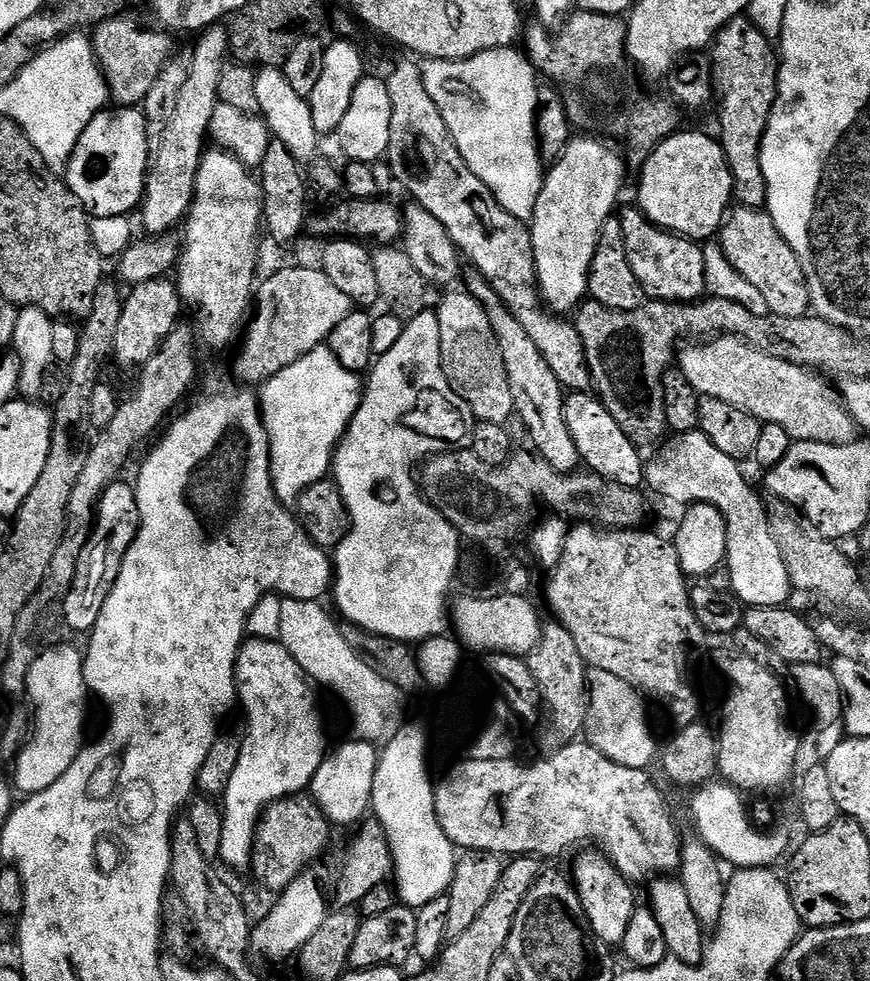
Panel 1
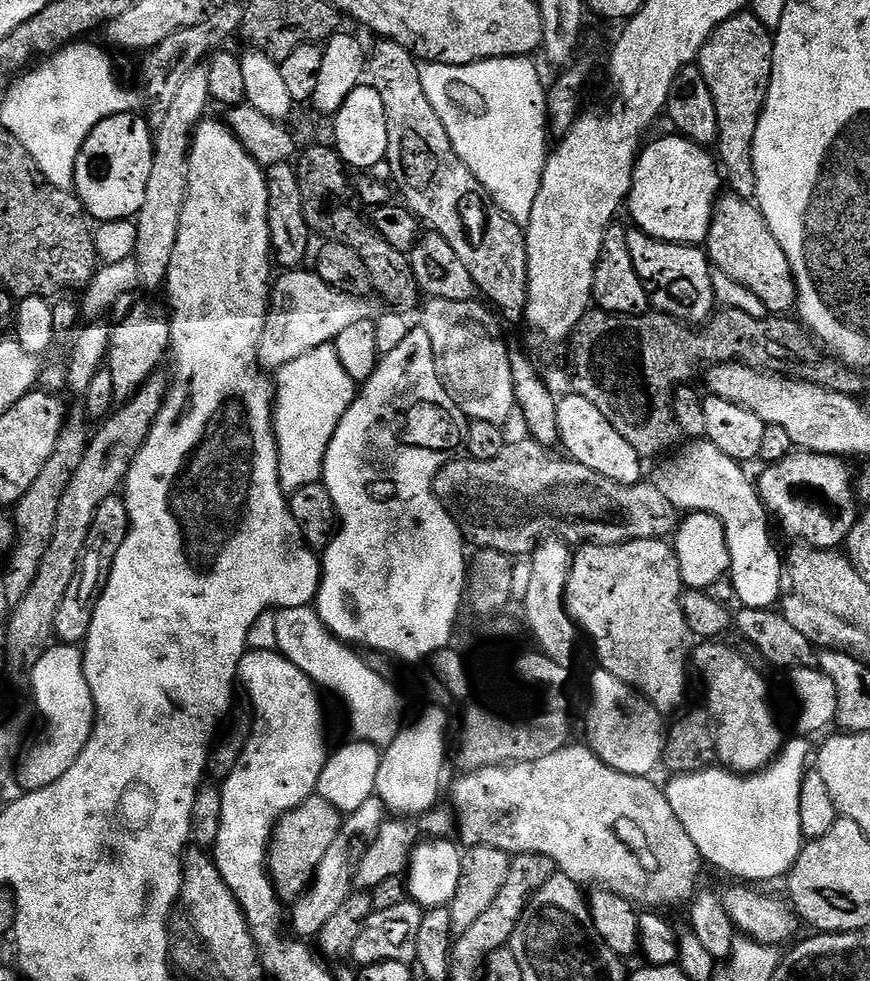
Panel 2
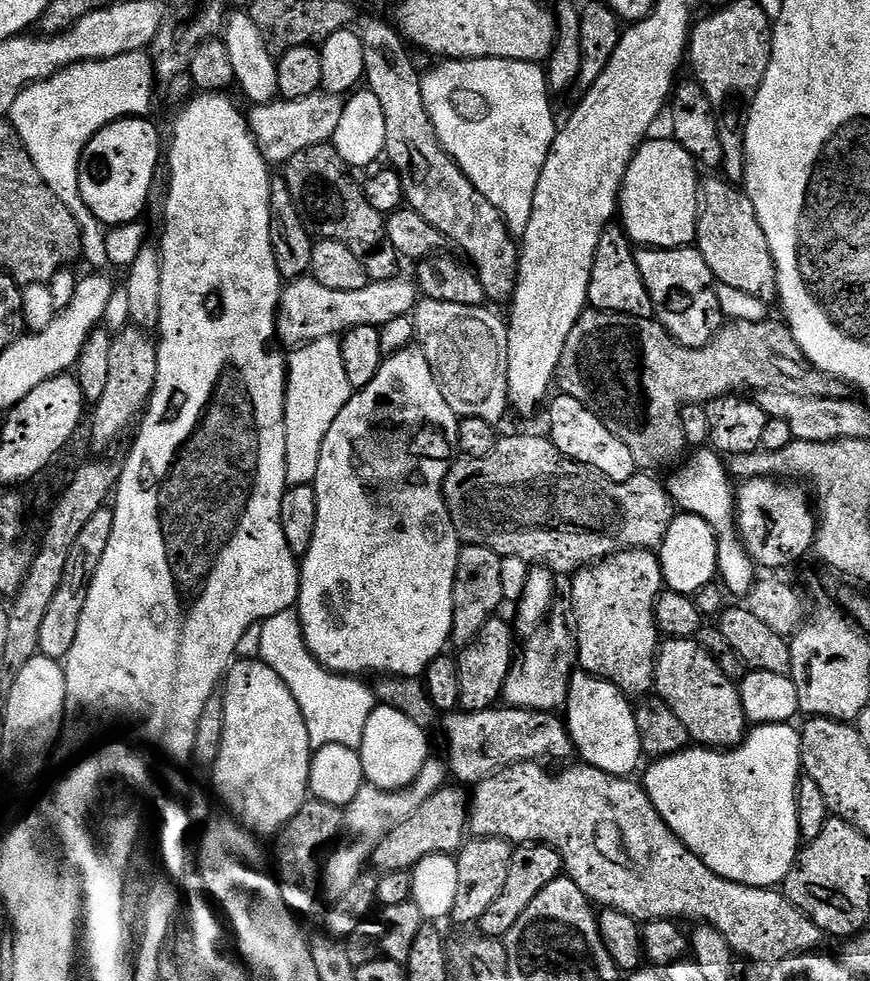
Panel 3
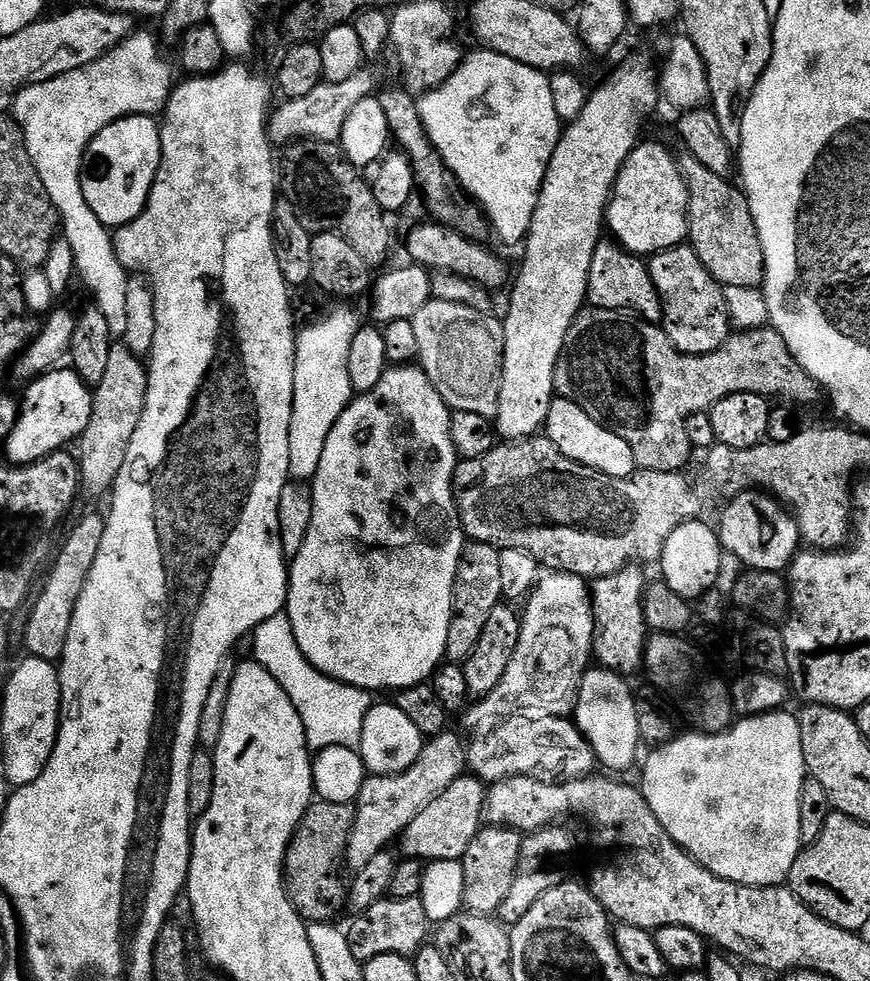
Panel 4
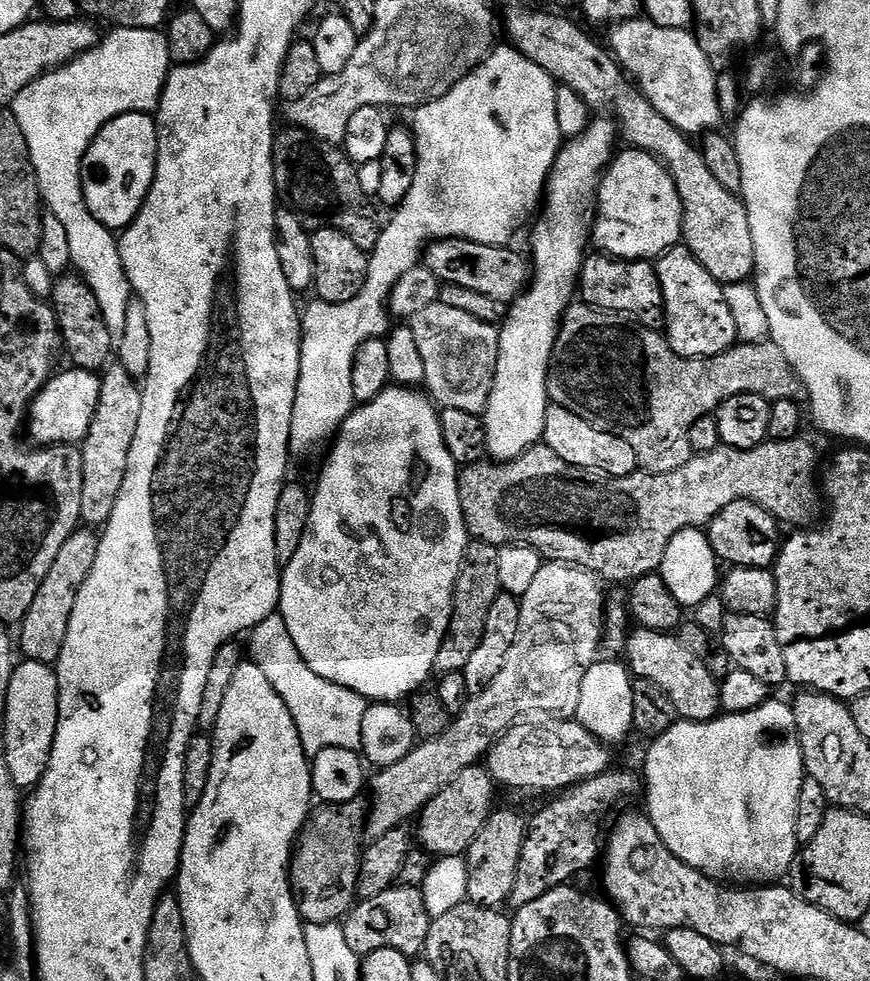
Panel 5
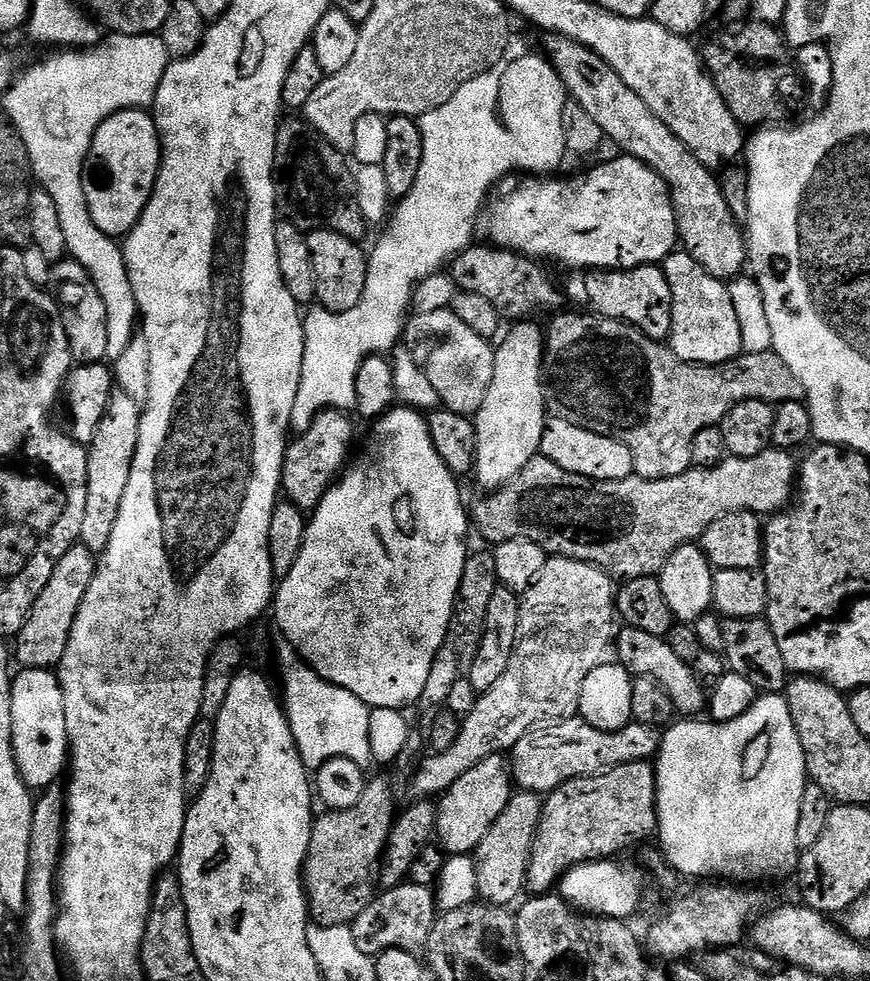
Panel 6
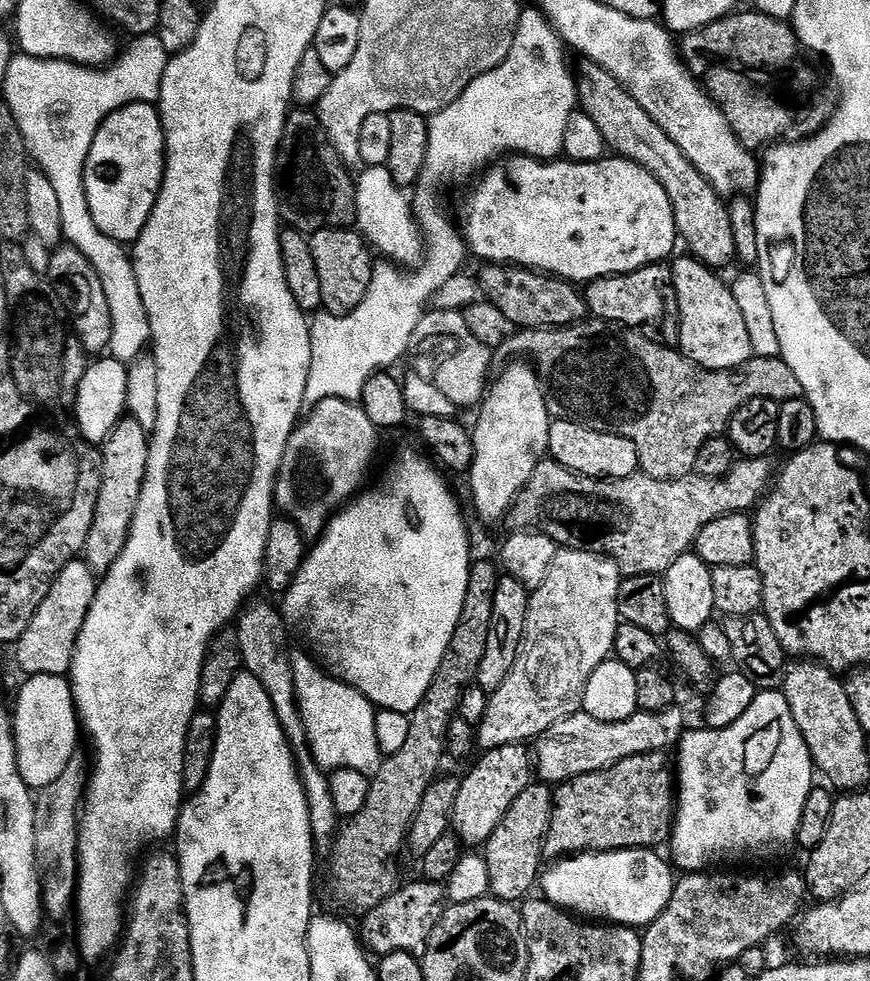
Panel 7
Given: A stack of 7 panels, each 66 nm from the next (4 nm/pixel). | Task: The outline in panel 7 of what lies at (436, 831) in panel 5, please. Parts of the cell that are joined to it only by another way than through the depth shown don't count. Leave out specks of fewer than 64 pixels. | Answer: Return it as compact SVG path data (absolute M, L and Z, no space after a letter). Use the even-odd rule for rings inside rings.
M507 744L489 748L483 753L484 757L468 773L463 773L458 798L454 802L451 826L451 831L460 840L461 845L468 847L469 844L472 847L469 849L476 850L485 844L490 838L490 834L494 834L498 822L502 822L502 818L506 818L506 810L510 810L510 806L514 806L514 798L518 798L518 794L522 794L522 790L526 790L526 786L533 783L534 756L529 749L528 752L526 749L524 744Z

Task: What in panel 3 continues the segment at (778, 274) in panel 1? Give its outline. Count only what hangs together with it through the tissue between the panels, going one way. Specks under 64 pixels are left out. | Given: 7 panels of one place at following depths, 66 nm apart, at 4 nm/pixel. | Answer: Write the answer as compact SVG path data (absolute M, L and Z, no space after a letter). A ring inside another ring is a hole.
M719 179L703 181L695 247L699 248L702 258L706 258L706 266L710 266L717 282L734 286L734 290L746 290L746 294L765 302L775 301L778 296L776 263L770 242L766 242L766 234L762 234L758 214L754 214L754 202L750 202L748 193L735 183Z

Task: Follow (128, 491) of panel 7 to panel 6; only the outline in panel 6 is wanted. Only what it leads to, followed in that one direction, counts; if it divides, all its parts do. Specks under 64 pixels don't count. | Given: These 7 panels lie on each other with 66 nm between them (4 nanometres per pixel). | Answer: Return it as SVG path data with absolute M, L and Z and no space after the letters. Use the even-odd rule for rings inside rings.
M119 390L113 391L112 400L108 403L106 414L102 418L102 422L98 426L98 430L94 434L91 445L88 448L88 485L86 486L86 515L82 521L82 534L79 538L79 543L86 545L86 547L94 553L103 554L106 546L110 542L110 536L114 534L114 522L118 522L118 510L122 510L122 494L126 494L126 484L130 482L130 472L134 466L134 454L138 450L138 434L140 433L140 418L142 415L141 405L134 399L130 398L130 394L121 392Z

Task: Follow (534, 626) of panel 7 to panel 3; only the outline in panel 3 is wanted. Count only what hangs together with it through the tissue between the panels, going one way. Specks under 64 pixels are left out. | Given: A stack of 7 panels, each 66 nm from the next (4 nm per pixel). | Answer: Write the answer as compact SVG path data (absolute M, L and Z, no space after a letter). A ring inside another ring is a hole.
M553 615L539 630L533 631L506 678L502 697L510 708L531 708L533 712L556 712L568 702L568 686L578 664L578 648L570 620ZM430 758L422 766L421 774L408 788L398 789L397 792L382 790L378 786L365 782L354 794L354 798L344 808L344 825L340 831L340 841L327 853L322 865L322 892L329 901L342 898L342 894L350 891L350 886L358 882L358 878L369 867L374 850L390 834L390 830L402 826L402 822L409 820L440 788L445 787L450 780L450 771L443 759Z

